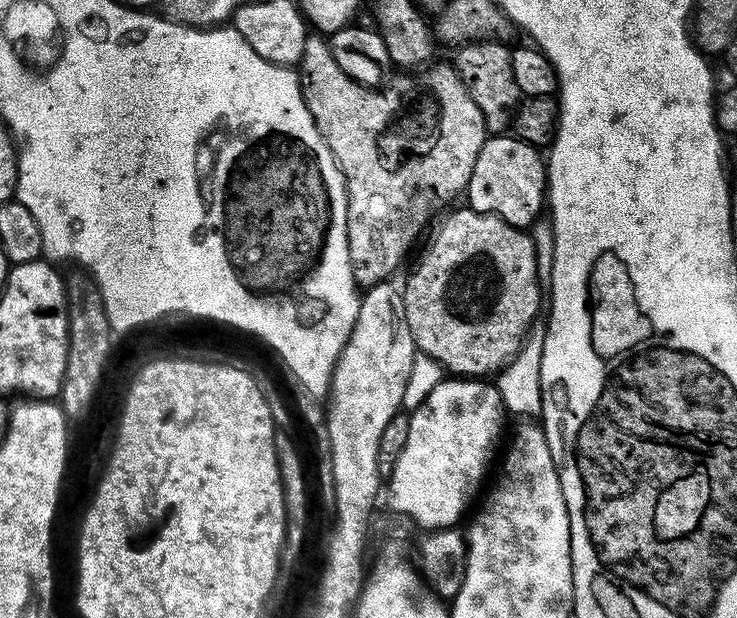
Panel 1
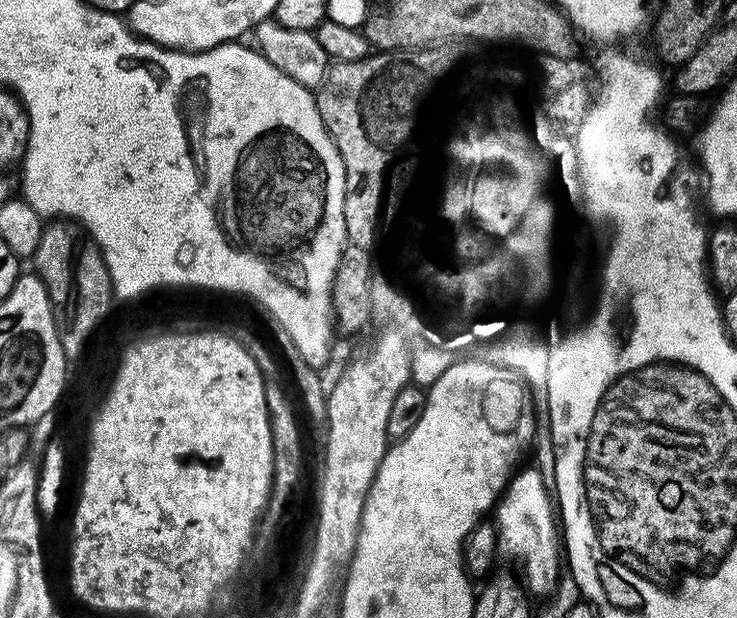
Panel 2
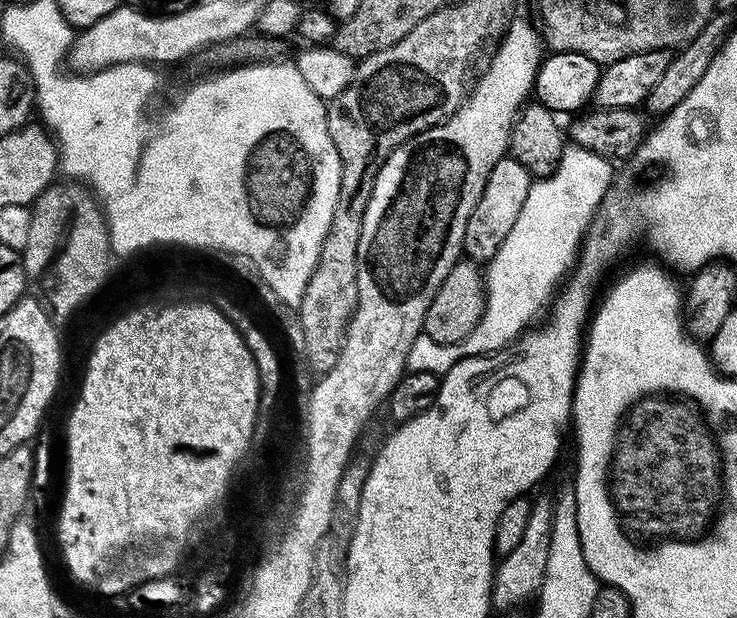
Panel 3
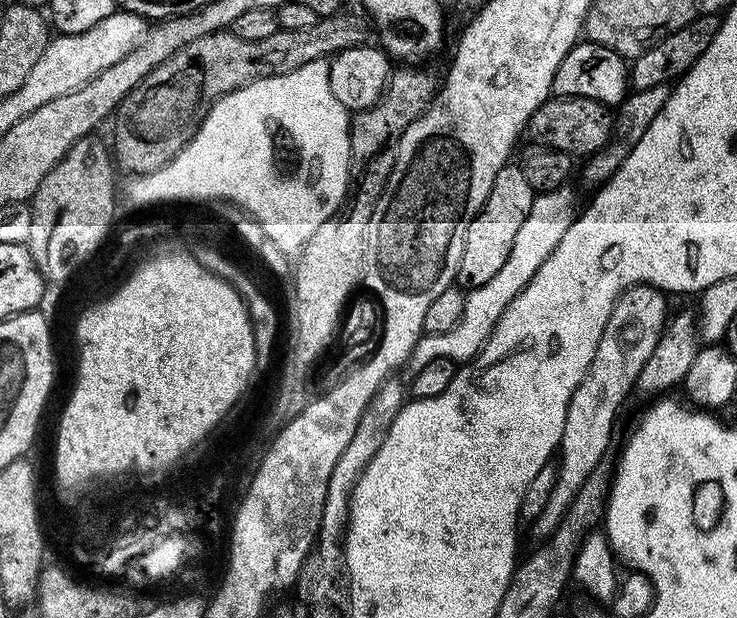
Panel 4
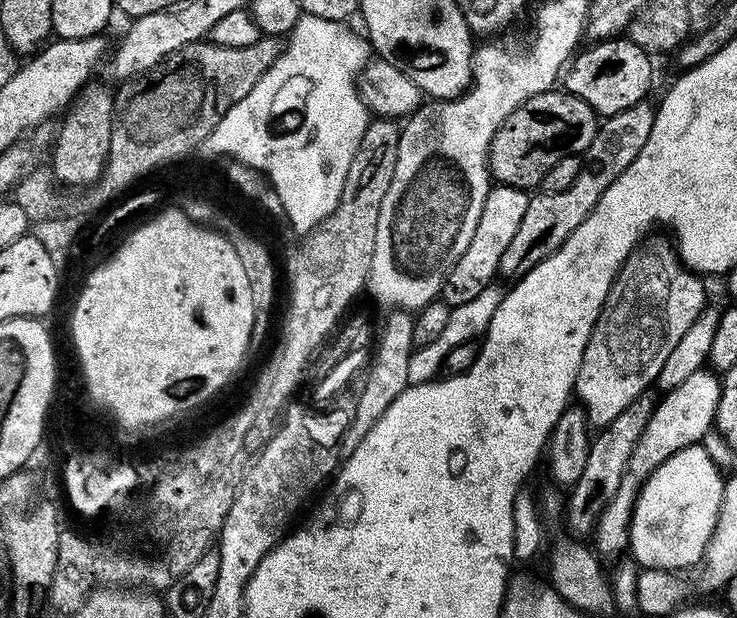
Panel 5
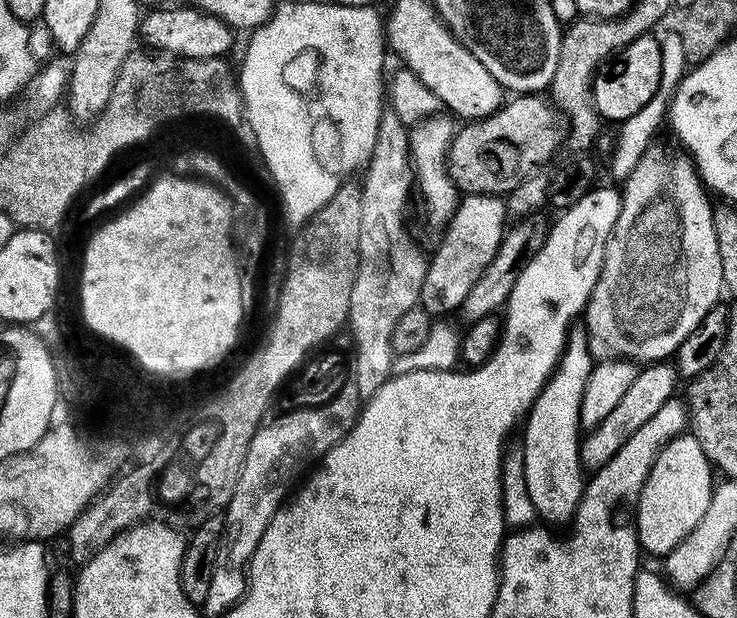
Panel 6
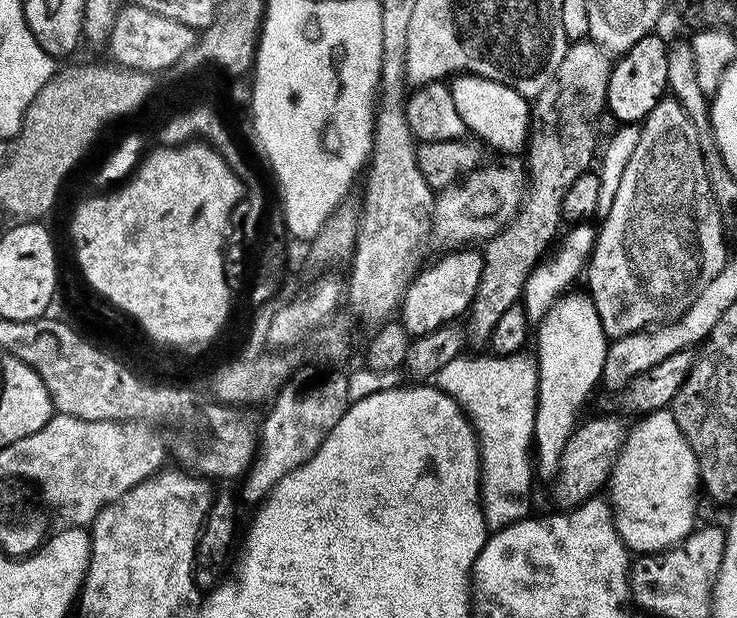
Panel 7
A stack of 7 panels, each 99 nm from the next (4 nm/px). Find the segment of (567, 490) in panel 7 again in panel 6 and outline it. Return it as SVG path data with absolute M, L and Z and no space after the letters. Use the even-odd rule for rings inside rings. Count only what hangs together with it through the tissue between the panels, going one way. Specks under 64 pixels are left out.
M656 362L651 366L644 366L639 373L635 373L632 384L626 390L626 394L611 410L610 414L599 425L591 429L583 437L580 446L580 463L585 469L599 470L611 462L614 454L637 432L645 422L664 405L667 400L673 399L672 392L678 385L678 373L671 363Z

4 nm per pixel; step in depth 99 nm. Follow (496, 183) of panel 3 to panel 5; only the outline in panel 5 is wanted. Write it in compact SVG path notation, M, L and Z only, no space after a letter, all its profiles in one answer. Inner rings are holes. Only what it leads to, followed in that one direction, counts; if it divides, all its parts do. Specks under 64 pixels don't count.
M500 182L489 187L484 205L479 216L475 217L474 227L471 229L472 237L468 240L468 245L464 249L459 249L460 257L447 269L442 285L443 303L452 308L460 307L464 303L488 288L492 279L497 279L500 269L500 259L510 238L514 238L514 230L518 228L518 222L522 214L526 214L529 193L523 188L511 188L508 184ZM497 187L497 188L496 188ZM476 224L476 229L475 228Z

